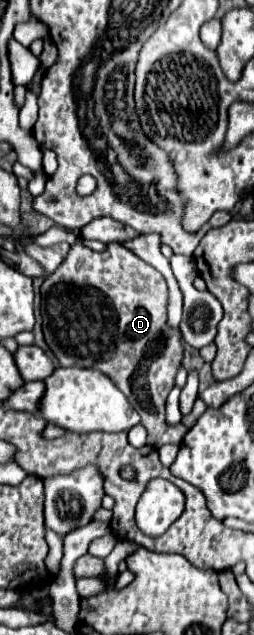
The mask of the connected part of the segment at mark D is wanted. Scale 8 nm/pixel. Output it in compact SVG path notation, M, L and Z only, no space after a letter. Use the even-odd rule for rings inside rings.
M111 242L103 254L83 244L73 244L67 260L59 266L59 270L45 278L41 286L41 298L45 342L57 356L59 364L95 368L111 376L111 380L115 380L115 384L127 396L131 406L139 412L141 424L147 430L147 444L181 444L187 428L183 424L165 424L165 400L171 388L175 386L175 376L183 362L183 346L179 328L171 328L167 324L169 294L161 272L157 272L153 266L149 266L117 242Z

